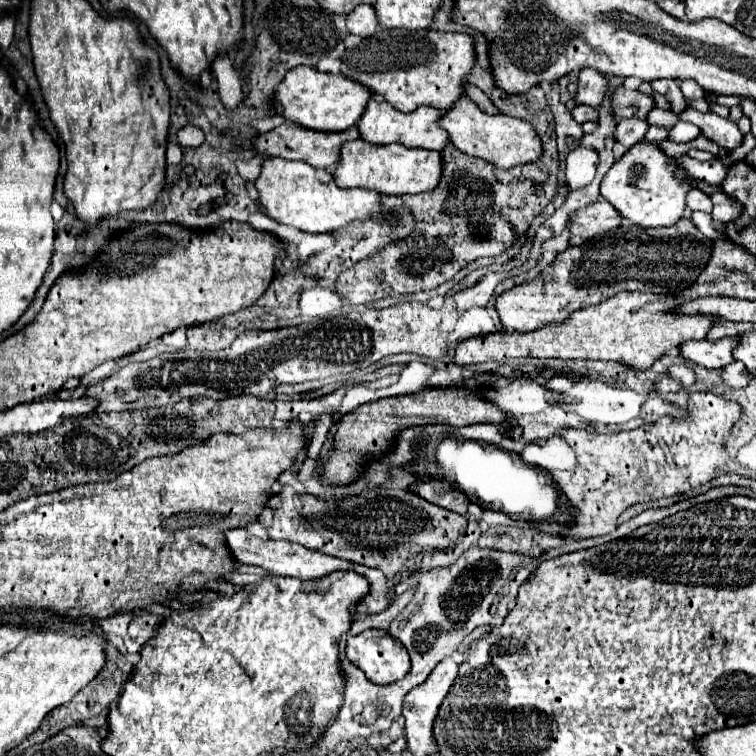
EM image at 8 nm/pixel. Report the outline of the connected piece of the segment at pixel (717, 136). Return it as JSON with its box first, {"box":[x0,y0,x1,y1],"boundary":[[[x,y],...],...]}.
{"box":[678,106,744,150],"boundary":[[[688,106],[678,118],[684,120],[684,122],[696,124],[696,126],[702,130],[702,134],[704,134],[706,138],[710,138],[712,142],[716,142],[720,148],[734,150],[734,148],[738,148],[738,146],[742,144],[742,140],[744,140],[742,132],[740,132],[738,126],[736,126],[736,122],[724,120],[724,118],[716,116],[714,112],[702,114],[702,112],[698,112],[698,110],[694,110],[694,108]]]}

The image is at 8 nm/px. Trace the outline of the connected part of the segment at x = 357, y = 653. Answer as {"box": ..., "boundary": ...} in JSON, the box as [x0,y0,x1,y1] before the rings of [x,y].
{"box":[346,630,410,684],"boundary":[[[364,630],[348,638],[346,658],[358,666],[372,684],[392,684],[402,680],[410,670],[410,656],[400,640],[386,630]]]}

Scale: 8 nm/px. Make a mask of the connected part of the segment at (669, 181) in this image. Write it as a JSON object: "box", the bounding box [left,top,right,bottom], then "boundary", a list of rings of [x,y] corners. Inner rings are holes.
{"box":[600,142,696,228],"boundary":[[[638,142],[628,152],[618,158],[612,168],[604,174],[600,184],[600,194],[632,224],[642,228],[662,228],[676,224],[686,208],[686,194],[694,188],[696,178],[676,178],[680,162],[672,156],[666,156],[656,142]],[[640,172],[640,174],[634,174]]]}

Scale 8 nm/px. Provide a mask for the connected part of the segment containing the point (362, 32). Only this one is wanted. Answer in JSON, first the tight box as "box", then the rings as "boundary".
{"box":[348,4,380,36],"boundary":[[[360,4],[356,10],[348,14],[348,30],[356,36],[372,36],[380,24],[376,24],[376,12],[372,4]]]}

